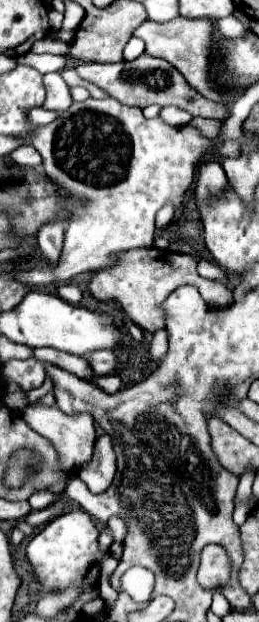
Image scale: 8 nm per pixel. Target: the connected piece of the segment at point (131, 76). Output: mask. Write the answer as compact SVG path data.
M141 55L135 61L121 61L121 63L81 63L75 69L79 77L95 83L97 87L101 87L105 93L109 93L123 105L141 107L141 109L153 103L157 103L159 107L175 105L189 111L193 117L213 117L213 119L225 119L229 115L223 103L215 103L199 95L199 91L195 91L183 79L183 75L175 67L171 67L171 63L157 57Z

